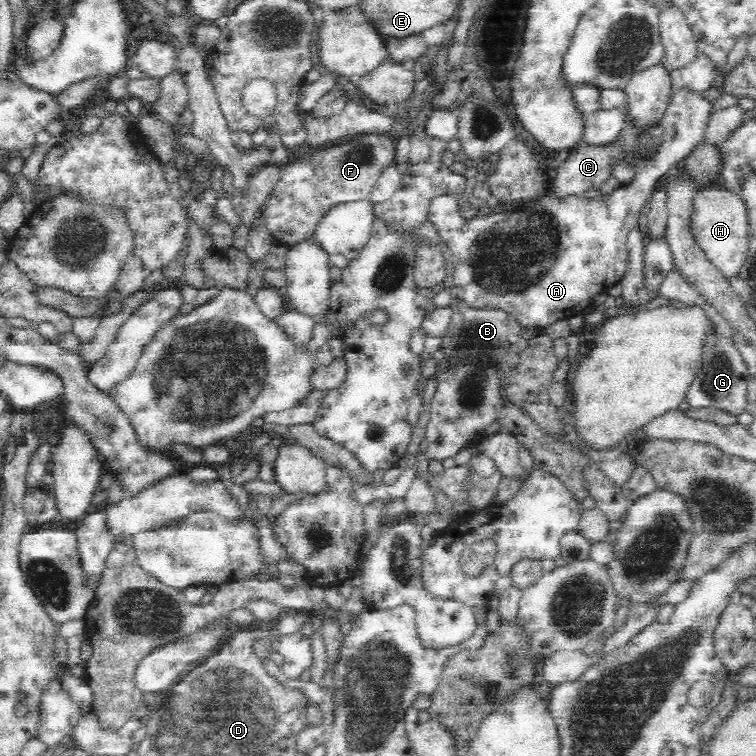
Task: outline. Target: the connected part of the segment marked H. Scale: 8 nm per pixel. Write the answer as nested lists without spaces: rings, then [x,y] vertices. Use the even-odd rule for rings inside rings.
[[[706,186],[698,189],[693,198],[691,231],[706,259],[722,276],[732,279],[747,260],[749,247],[749,222],[747,208],[740,193],[724,186]]]

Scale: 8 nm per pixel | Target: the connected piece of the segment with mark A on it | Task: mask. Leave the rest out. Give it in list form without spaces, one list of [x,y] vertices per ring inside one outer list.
[[[676,91],[673,93],[670,105],[665,111],[663,119],[661,120],[661,126],[663,127],[663,138],[652,158],[643,161],[637,168],[636,178],[624,186],[620,186],[618,189],[610,194],[600,195],[595,198],[589,199],[586,196],[567,196],[566,199],[560,199],[556,195],[549,194],[544,196],[543,199],[537,200],[536,204],[529,204],[523,206],[522,208],[510,208],[510,213],[504,220],[502,220],[502,214],[498,212],[498,209],[494,211],[482,212],[481,215],[475,216],[474,218],[468,220],[460,215],[459,207],[457,205],[456,196],[444,195],[434,196],[432,202],[429,204],[428,208],[428,218],[430,222],[435,226],[438,231],[442,242],[446,244],[449,248],[449,252],[452,256],[452,261],[454,262],[454,274],[453,274],[453,285],[450,289],[452,297],[463,300],[468,306],[475,309],[494,309],[499,311],[504,311],[517,320],[517,323],[521,327],[526,327],[529,329],[544,328],[549,324],[555,323],[559,320],[567,320],[571,316],[576,316],[576,314],[582,314],[587,310],[592,304],[595,296],[598,294],[605,293],[614,286],[616,282],[619,282],[623,278],[624,273],[627,271],[629,264],[629,253],[627,247],[627,236],[629,232],[638,227],[638,218],[642,214],[642,208],[646,206],[646,200],[649,199],[652,191],[657,188],[657,185],[661,184],[662,179],[668,172],[669,168],[673,165],[682,162],[693,150],[694,146],[702,140],[705,130],[708,127],[710,116],[713,114],[713,104],[711,104],[706,97],[702,97],[702,93],[692,92],[692,91]]]

